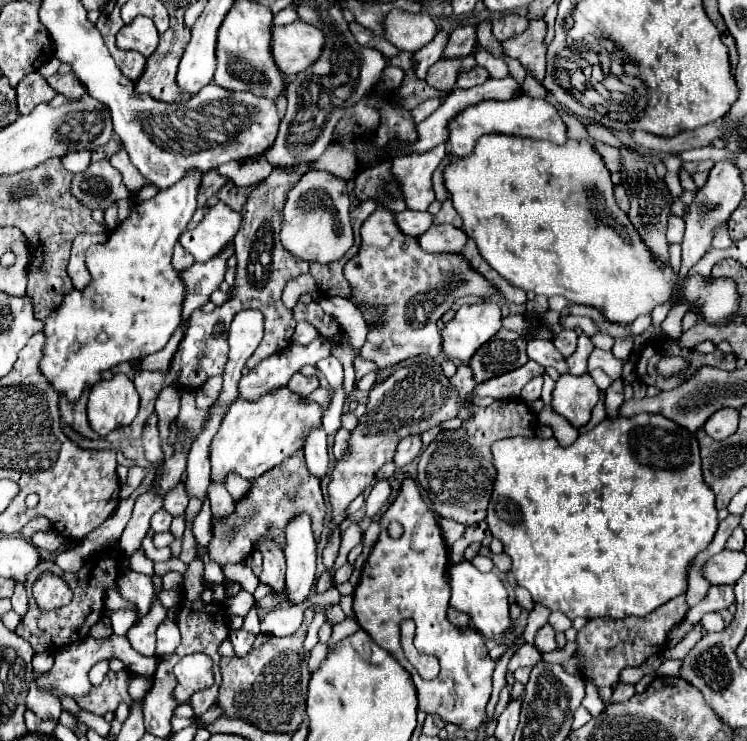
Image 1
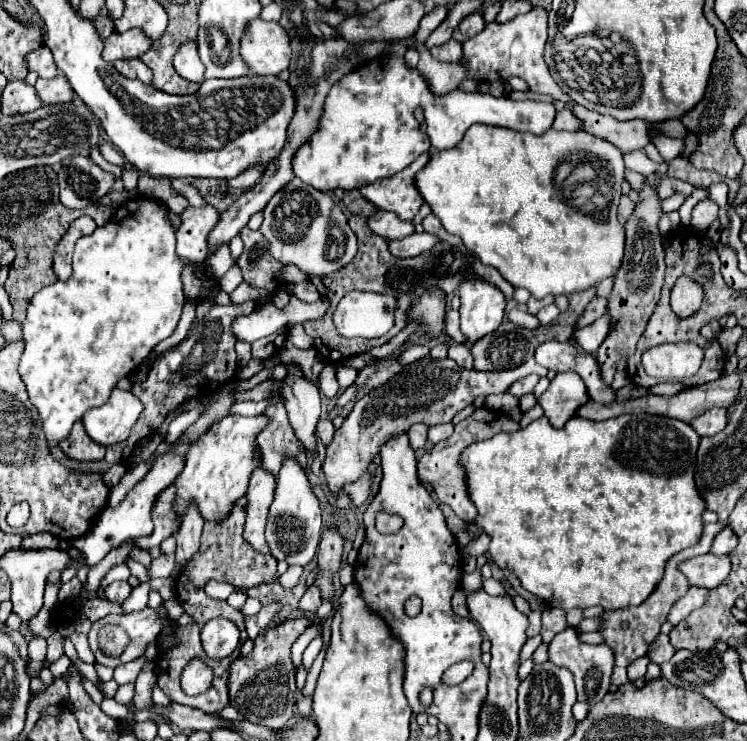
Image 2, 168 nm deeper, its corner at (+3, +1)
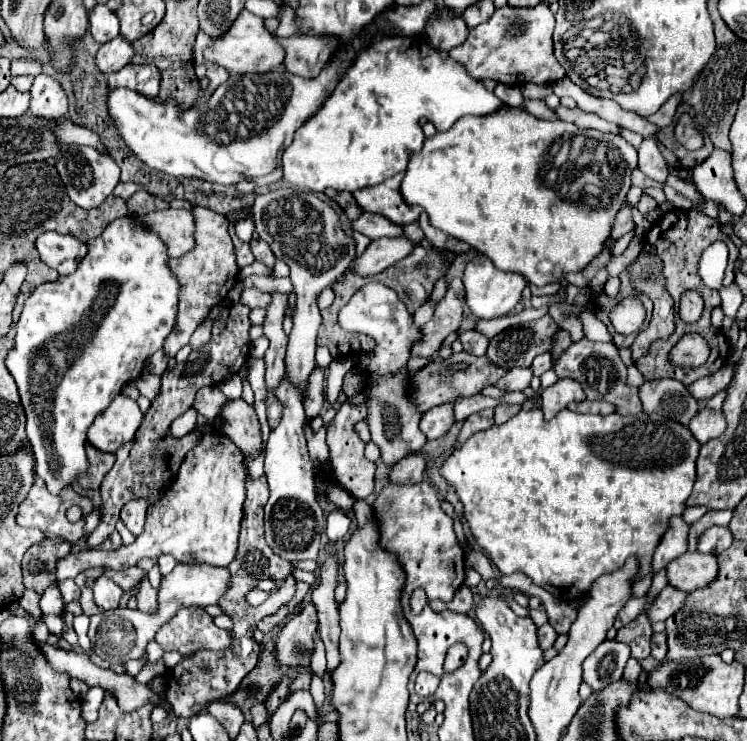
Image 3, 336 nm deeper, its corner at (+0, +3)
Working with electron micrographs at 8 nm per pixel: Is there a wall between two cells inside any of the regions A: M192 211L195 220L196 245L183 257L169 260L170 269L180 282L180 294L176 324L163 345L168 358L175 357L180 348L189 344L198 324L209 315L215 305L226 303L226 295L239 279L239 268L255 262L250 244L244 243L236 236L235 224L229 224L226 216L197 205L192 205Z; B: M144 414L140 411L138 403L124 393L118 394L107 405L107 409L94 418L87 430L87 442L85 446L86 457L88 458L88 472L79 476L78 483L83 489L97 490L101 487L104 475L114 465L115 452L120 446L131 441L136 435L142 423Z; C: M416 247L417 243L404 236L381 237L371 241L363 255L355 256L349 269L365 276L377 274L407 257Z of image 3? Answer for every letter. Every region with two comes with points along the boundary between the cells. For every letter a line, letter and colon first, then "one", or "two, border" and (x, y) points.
A: two, border (229, 224), (228, 234), (233, 246), (234, 260), (239, 267)
B: two, border (87, 442), (102, 451), (114, 454)
C: one

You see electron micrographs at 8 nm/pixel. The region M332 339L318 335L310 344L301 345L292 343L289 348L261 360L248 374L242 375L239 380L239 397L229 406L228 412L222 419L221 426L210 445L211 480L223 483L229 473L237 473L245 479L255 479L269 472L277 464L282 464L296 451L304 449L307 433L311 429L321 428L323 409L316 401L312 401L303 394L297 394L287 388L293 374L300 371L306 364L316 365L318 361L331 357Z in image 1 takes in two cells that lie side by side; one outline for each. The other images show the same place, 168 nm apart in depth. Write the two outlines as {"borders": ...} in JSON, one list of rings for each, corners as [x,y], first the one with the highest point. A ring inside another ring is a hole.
{"borders":[[[[318,335],[310,344],[301,345],[292,343],[289,348],[278,352],[272,356],[261,360],[254,368],[251,368],[248,374],[242,375],[239,380],[239,397],[247,400],[257,400],[262,394],[274,391],[274,388],[287,385],[293,374],[300,371],[300,368],[306,364],[316,365],[318,361],[331,357],[332,339]]],[[[287,385],[274,388],[274,391],[262,394],[257,400],[237,397],[211,441],[211,480],[223,483],[229,473],[253,480],[282,464],[296,451],[304,449],[307,433],[311,429],[321,428],[322,410],[316,401],[290,391]]]]}

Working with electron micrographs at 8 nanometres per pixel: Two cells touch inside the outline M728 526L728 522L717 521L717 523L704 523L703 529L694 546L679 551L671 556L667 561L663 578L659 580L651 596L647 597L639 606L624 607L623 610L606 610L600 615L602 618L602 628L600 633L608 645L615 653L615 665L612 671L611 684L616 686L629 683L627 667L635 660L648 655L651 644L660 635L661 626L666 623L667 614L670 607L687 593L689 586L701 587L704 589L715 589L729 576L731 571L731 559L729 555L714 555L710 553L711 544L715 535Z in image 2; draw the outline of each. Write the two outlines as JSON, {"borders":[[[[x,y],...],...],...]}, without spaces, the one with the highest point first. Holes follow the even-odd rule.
{"borders":[[[[717,521],[717,523],[704,523],[699,542],[688,549],[679,551],[679,553],[671,556],[671,559],[667,561],[663,578],[659,580],[658,586],[651,592],[650,597],[647,597],[639,606],[624,607],[623,610],[606,610],[606,613],[600,615],[600,618],[602,618],[600,633],[604,638],[605,644],[615,653],[615,665],[611,675],[611,684],[619,687],[620,685],[629,683],[627,667],[635,660],[648,655],[651,644],[653,644],[656,637],[660,635],[661,626],[666,623],[670,607],[677,599],[682,598],[683,595],[687,593],[689,583],[687,578],[679,571],[679,563],[692,557],[709,553],[715,535],[718,535],[719,531],[727,526],[728,522],[722,521]]],[[[706,553],[679,563],[679,571],[687,578],[689,586],[715,589],[729,576],[731,571],[729,555]]]]}

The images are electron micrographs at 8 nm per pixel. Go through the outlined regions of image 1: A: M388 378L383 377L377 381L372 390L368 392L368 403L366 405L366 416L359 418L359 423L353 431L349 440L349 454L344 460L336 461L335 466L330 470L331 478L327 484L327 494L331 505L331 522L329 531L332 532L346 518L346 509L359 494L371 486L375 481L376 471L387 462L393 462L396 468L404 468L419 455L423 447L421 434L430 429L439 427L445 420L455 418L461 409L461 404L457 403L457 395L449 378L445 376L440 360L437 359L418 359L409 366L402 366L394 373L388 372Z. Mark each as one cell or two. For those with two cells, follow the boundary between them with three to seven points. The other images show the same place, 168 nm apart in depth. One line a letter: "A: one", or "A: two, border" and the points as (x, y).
A: two, border (420, 435), (415, 434), (404, 437), (395, 448), (392, 457), (393, 461)

